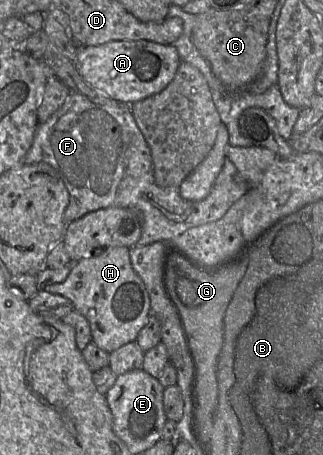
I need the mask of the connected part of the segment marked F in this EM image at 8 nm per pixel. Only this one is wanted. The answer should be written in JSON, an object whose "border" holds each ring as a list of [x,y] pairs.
{"border":[[[70,93],[63,105],[51,114],[47,121],[38,124],[31,147],[22,163],[40,162],[52,165],[66,186],[69,202],[64,211],[65,223],[68,224],[99,209],[135,208],[143,215],[142,234],[137,245],[172,241],[190,228],[219,220],[249,188],[246,180],[238,174],[234,164],[227,158],[209,194],[200,201],[184,199],[179,188],[158,186],[154,178],[151,150],[136,124],[131,105],[116,100],[107,104],[96,104],[79,93]]]}

